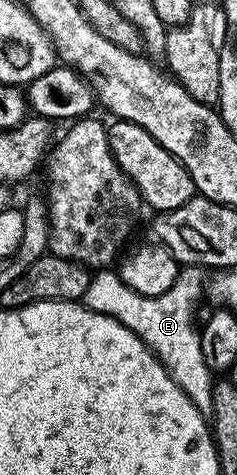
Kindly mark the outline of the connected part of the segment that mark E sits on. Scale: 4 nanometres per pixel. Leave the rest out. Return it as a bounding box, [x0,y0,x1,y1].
[82,265,217,418]

